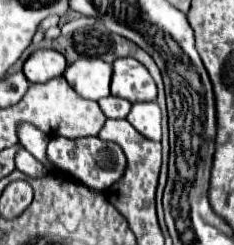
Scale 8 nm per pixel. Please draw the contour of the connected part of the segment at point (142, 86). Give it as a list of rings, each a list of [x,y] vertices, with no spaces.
[[[117,59],[113,63],[113,79],[111,79],[111,95],[127,99],[131,103],[139,101],[155,101],[157,85],[153,77],[137,59]]]

